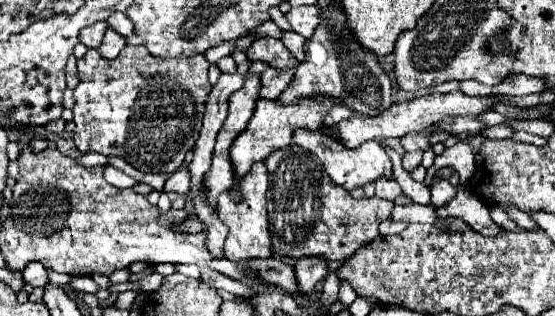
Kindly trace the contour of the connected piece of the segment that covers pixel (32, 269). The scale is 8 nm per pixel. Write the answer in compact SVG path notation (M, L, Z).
M28 264L26 268L24 268L24 272L22 272L22 276L24 276L24 280L30 284L30 286L40 286L40 288L44 288L44 286L48 286L48 270L42 266L42 264Z

